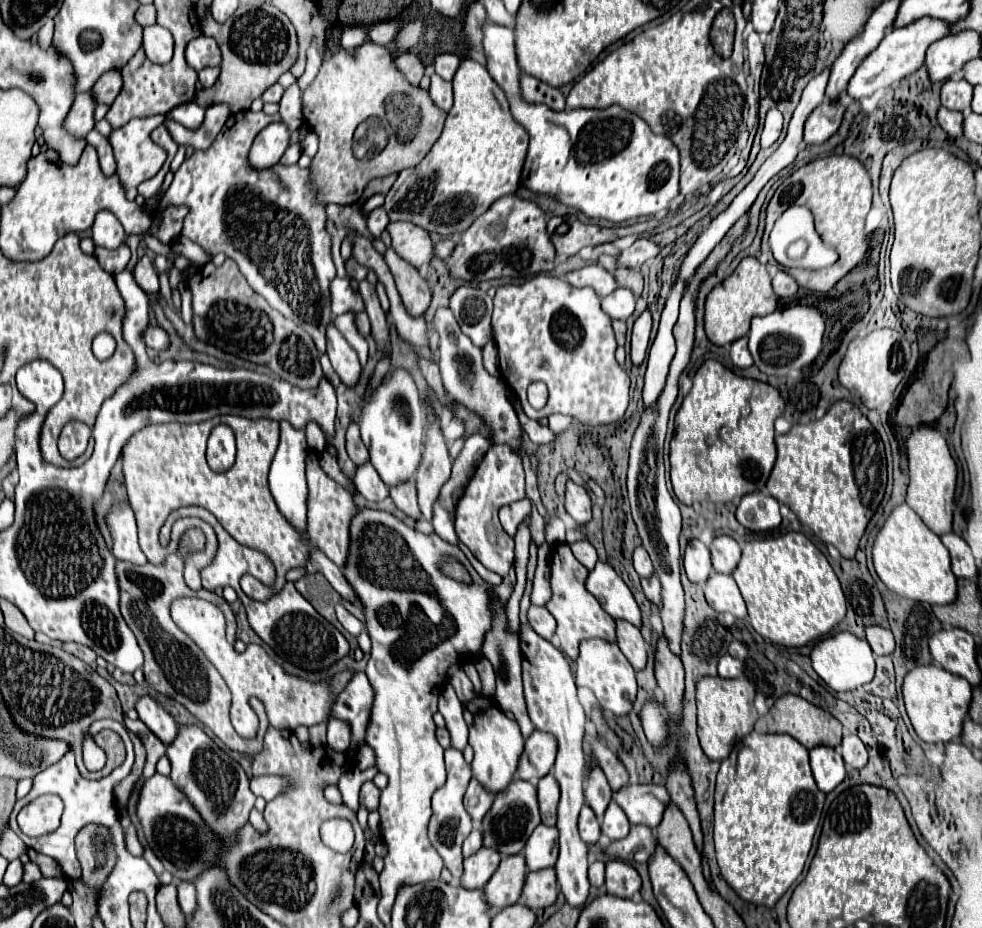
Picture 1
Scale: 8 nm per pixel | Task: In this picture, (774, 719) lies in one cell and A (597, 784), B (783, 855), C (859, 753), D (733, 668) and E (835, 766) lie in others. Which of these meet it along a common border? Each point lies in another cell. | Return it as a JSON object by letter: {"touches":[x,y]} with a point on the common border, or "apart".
{"A":"apart","B":{"touches":[799,742]},"C":{"touches":[841,740]},"D":"apart","E":{"touches":[825,745]}}

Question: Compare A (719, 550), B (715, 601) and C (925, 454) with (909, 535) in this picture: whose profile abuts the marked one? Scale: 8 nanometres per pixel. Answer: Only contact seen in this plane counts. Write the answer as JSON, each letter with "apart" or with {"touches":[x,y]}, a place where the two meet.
{"A":"apart","B":"apart","C":{"touches":[922,520]}}

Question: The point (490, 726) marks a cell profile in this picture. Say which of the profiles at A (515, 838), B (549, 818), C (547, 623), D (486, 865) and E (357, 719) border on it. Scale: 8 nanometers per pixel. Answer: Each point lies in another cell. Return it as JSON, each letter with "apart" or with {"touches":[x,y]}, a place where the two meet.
{"A":{"touches":[506,787]},"B":"apart","C":"apart","D":"apart","E":"apart"}

